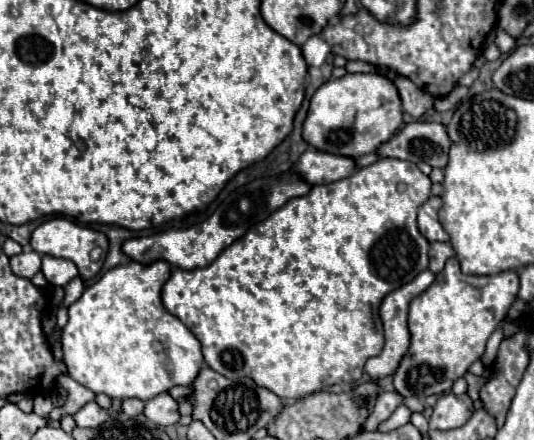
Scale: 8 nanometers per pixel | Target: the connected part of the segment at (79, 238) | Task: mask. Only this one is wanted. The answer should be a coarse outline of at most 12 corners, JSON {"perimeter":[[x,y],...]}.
{"perimeter":[[67,217],[33,231],[31,249],[73,261],[83,281],[103,265],[89,253],[107,249],[101,231]]}

